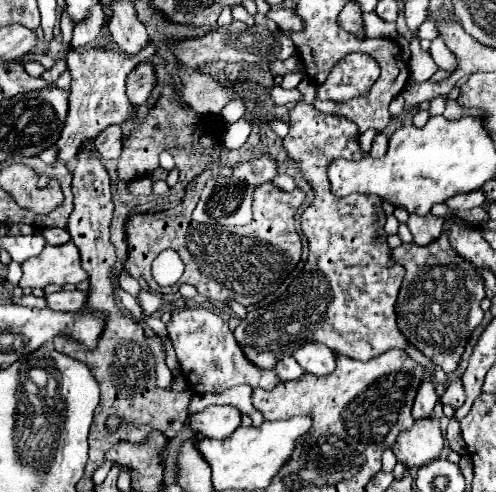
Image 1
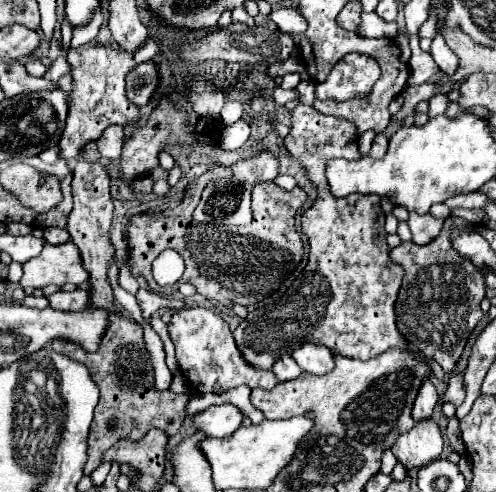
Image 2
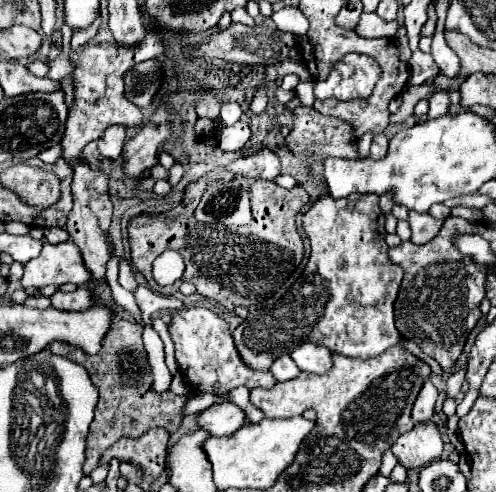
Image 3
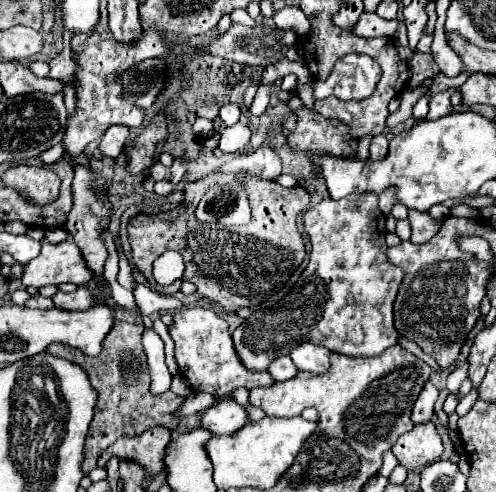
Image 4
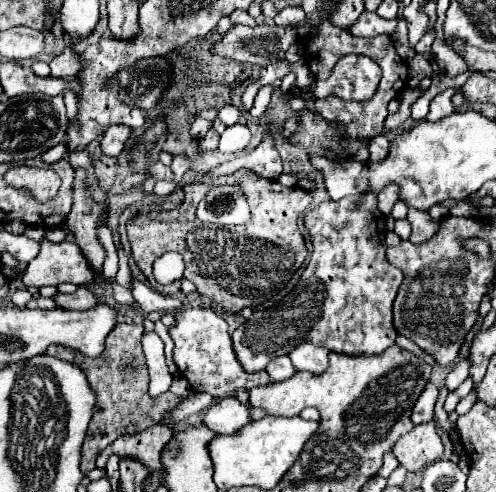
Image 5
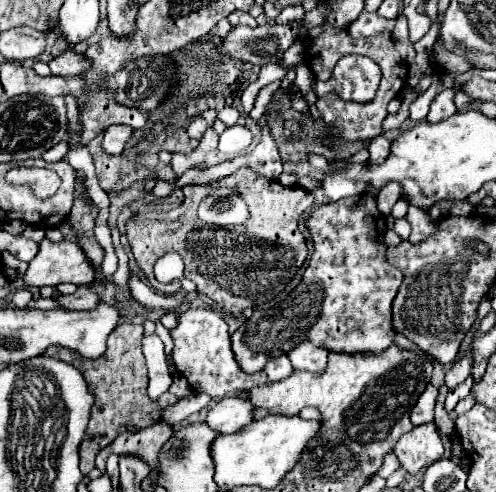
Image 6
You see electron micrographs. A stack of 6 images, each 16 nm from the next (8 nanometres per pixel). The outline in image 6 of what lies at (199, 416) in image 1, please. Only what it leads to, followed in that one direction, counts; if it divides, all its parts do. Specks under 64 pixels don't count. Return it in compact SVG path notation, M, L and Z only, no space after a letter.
M228 396L208 410L204 422L218 434L232 434L252 422L252 410L254 406L250 400Z

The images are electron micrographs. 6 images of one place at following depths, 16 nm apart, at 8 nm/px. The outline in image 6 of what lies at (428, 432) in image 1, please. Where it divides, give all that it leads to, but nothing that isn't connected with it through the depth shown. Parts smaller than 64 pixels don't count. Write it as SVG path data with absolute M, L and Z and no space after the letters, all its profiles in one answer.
M428 422L414 426L398 440L398 444L394 446L394 454L410 474L416 474L424 466L440 460L444 454L444 446L440 434L436 432L436 424Z

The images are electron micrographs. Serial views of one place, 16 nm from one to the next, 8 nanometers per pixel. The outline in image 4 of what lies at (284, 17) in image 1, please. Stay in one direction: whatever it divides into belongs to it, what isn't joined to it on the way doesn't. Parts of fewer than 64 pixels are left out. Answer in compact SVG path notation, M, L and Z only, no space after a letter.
M285 7L275 13L273 20L278 28L296 31L304 36L310 30L310 22L299 7Z

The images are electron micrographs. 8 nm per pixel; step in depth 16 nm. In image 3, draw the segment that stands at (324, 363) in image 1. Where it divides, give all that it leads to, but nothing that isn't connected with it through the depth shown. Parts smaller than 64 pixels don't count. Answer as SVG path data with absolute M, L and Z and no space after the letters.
M300 344L300 348L292 350L290 356L300 370L310 374L324 374L332 368L332 352L318 344Z

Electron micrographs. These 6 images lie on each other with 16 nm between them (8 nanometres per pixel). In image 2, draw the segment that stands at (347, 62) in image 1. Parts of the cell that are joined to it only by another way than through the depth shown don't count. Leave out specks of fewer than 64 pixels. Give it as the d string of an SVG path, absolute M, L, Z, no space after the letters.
M360 53L344 56L330 72L328 80L316 84L316 98L328 100L334 98L338 102L366 96L372 90L374 80L380 78L380 66L374 58Z

